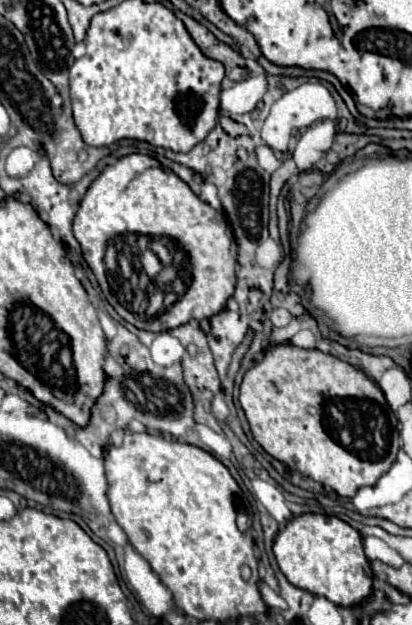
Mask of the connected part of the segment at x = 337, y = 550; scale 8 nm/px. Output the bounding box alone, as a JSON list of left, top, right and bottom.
[272,513,372,607]

